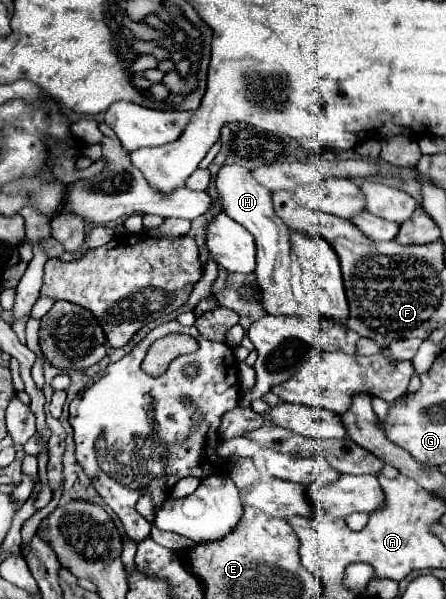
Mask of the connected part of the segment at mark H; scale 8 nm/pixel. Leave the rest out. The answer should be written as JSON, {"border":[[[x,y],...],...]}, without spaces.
{"border":[[[228,165],[220,169],[216,177],[216,187],[220,191],[224,211],[240,223],[244,229],[248,229],[254,235],[258,255],[256,255],[256,285],[260,289],[260,305],[268,315],[300,315],[298,303],[294,301],[292,289],[290,289],[290,241],[288,241],[288,227],[284,221],[274,213],[272,207],[272,191],[262,187],[244,167]]]}

